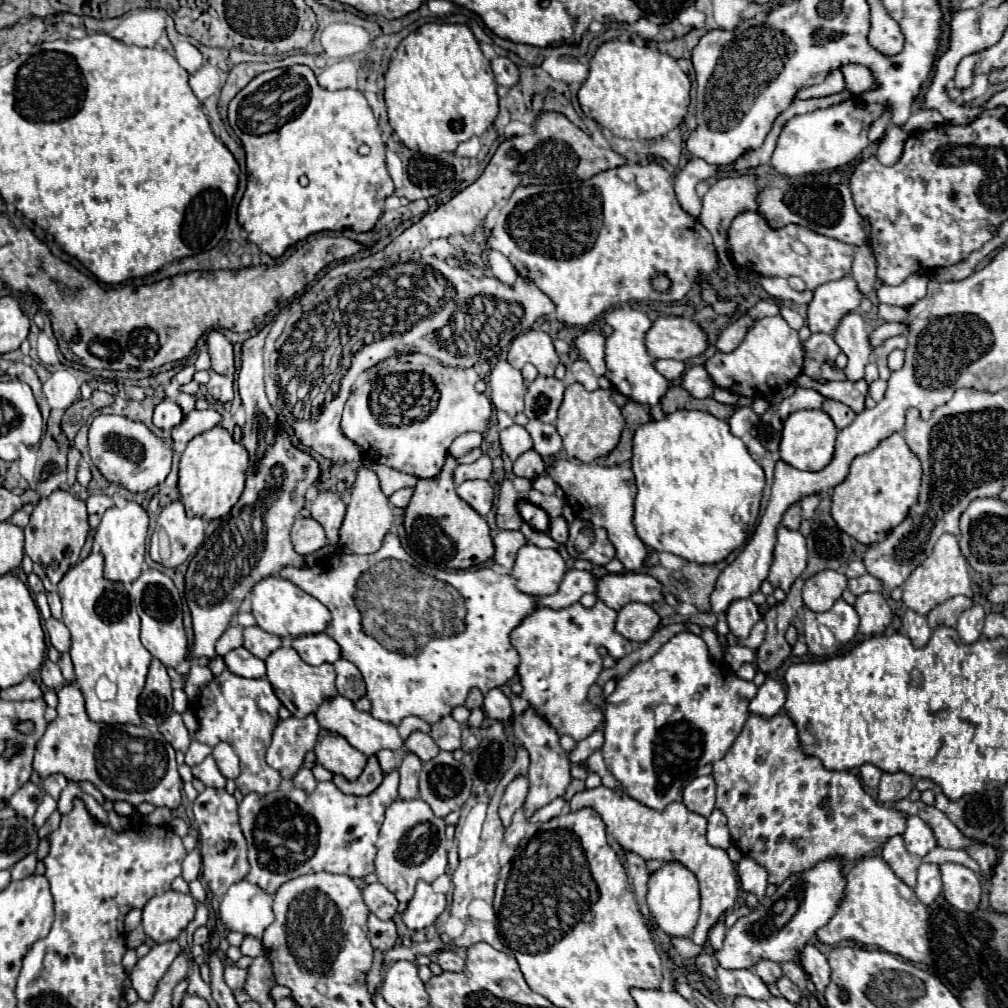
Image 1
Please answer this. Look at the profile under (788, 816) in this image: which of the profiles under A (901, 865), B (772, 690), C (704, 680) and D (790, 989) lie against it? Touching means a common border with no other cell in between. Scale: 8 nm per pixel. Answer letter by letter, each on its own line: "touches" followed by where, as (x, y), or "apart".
A: touches (888, 839)
B: touches (764, 716)
C: touches (730, 746)
D: apart

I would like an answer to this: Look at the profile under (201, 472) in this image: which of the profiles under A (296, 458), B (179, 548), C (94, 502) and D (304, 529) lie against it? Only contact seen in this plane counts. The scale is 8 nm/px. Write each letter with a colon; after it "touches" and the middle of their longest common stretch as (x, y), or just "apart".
A: touches (244, 480)
B: touches (185, 511)
C: apart
D: apart

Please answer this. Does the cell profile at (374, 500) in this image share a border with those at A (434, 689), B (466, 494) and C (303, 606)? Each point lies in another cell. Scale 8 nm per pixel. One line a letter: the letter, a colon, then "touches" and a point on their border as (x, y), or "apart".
A: touches (365, 553)
B: apart
C: apart

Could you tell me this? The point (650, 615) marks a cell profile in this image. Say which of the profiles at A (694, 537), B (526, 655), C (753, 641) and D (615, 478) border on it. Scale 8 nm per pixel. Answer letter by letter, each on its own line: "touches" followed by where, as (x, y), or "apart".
A: apart
B: touches (620, 633)
C: apart
D: apart

